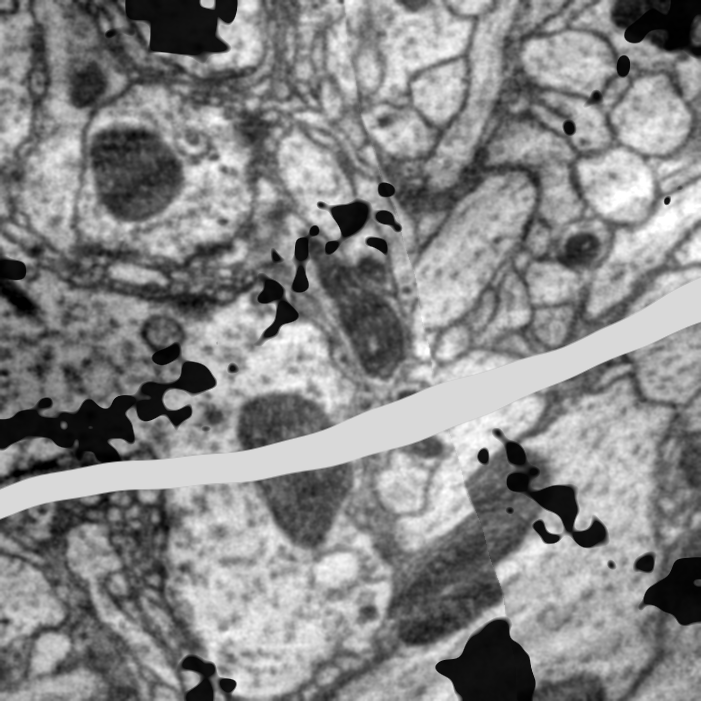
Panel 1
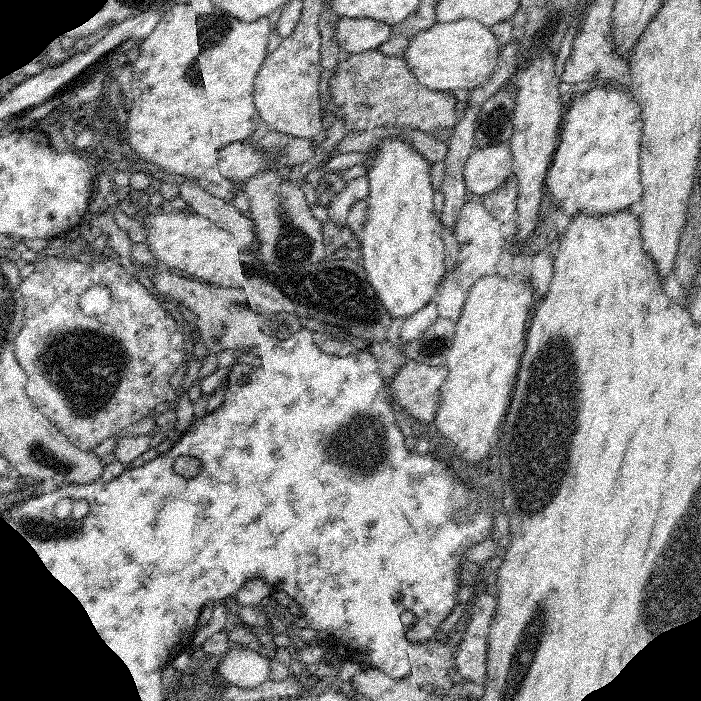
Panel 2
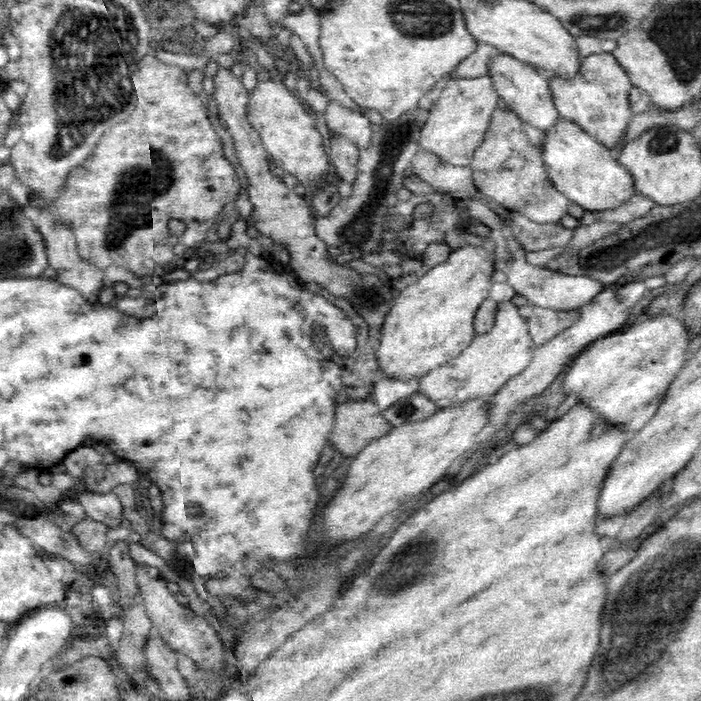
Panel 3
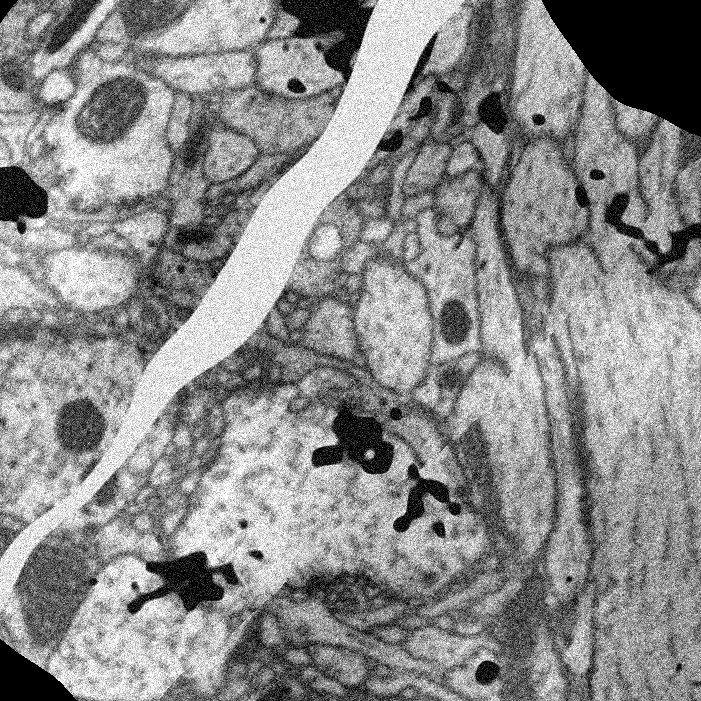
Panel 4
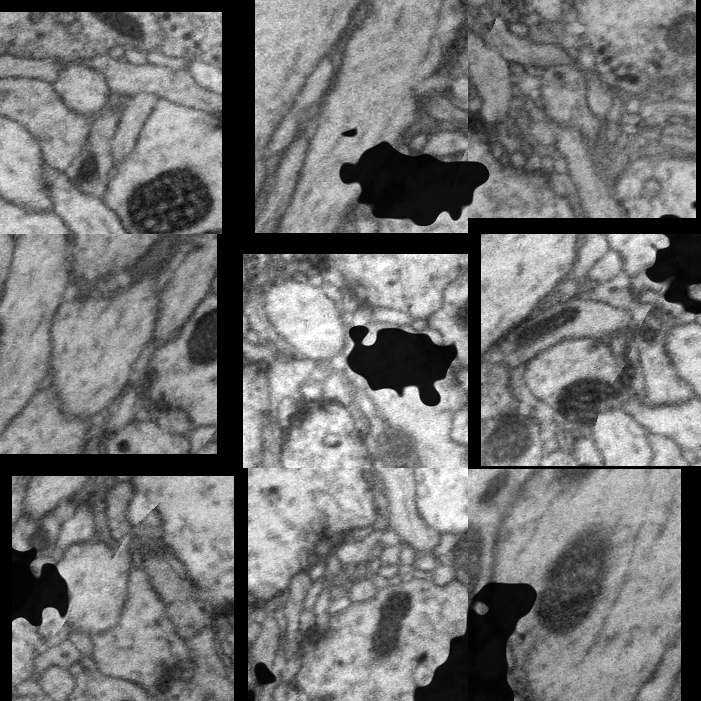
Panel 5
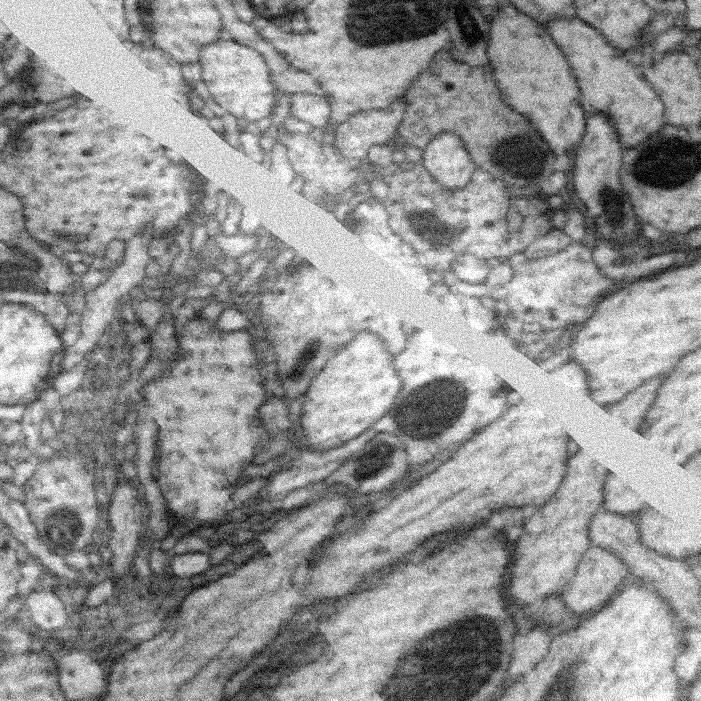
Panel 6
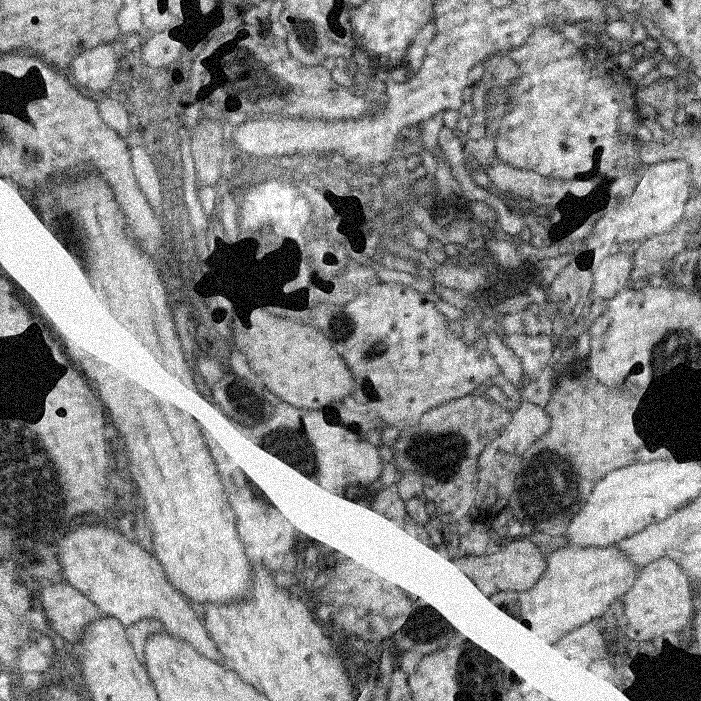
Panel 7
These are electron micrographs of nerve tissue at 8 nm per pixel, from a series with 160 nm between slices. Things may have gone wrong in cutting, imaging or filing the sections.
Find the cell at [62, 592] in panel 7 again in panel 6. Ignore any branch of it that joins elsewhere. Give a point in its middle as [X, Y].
[596, 581]

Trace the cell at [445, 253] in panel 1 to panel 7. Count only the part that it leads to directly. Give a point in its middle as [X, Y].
[296, 364]

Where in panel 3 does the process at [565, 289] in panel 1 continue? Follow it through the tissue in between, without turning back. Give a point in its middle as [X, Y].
[542, 287]

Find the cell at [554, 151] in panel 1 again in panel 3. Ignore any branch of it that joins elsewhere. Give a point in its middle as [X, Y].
[509, 168]

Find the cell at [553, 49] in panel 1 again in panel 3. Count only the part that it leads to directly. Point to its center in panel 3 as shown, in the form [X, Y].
[597, 99]

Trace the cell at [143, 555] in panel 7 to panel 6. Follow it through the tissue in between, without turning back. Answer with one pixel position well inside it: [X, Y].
[557, 537]

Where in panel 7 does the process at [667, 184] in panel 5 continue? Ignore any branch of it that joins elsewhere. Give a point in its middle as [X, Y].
[384, 27]

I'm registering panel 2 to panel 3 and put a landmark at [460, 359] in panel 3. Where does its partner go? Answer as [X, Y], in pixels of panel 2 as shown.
[445, 279]

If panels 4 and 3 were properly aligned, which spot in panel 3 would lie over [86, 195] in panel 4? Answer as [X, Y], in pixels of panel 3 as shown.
[331, 57]

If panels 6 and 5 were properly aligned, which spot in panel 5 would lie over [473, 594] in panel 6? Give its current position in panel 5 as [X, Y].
[574, 661]

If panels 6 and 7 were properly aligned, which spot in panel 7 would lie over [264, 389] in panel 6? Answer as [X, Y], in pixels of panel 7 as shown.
[325, 300]

